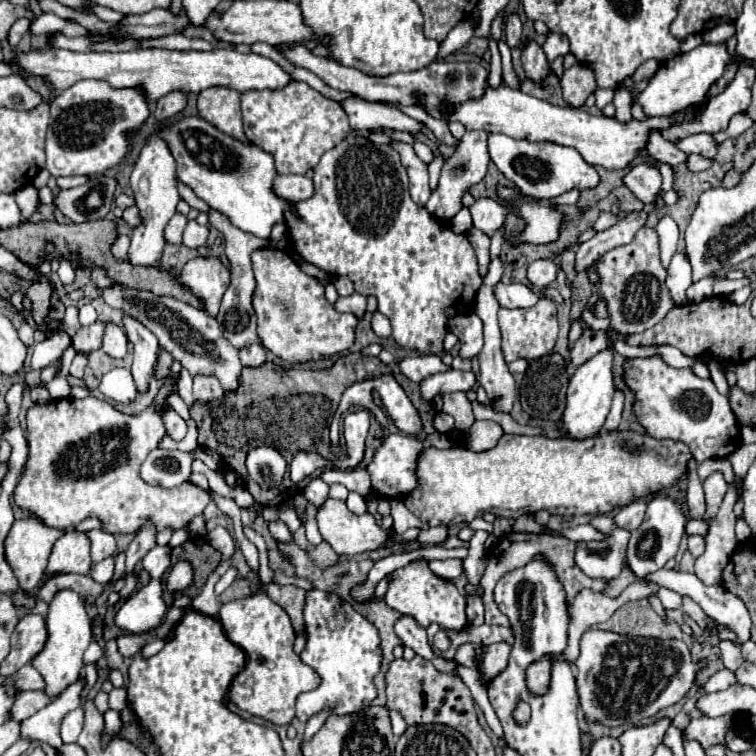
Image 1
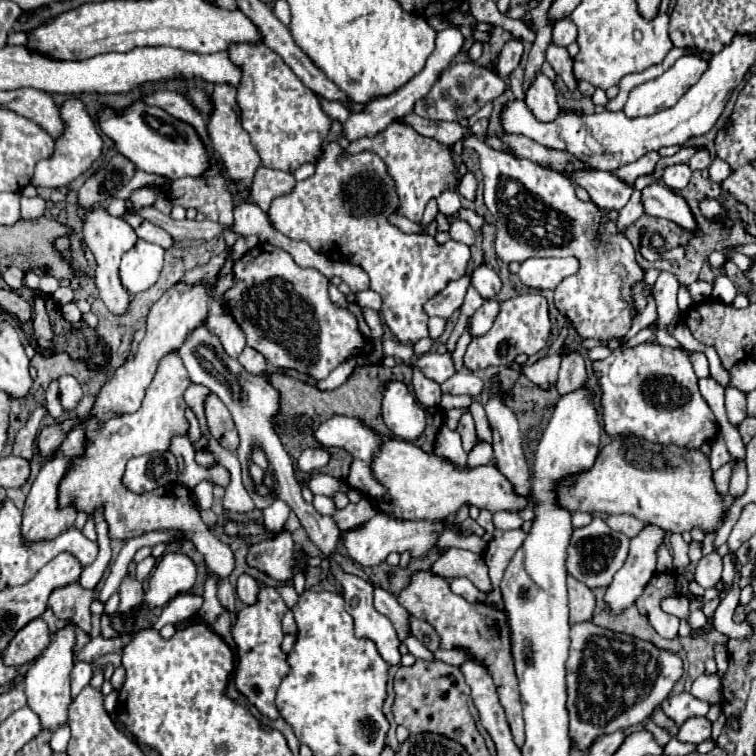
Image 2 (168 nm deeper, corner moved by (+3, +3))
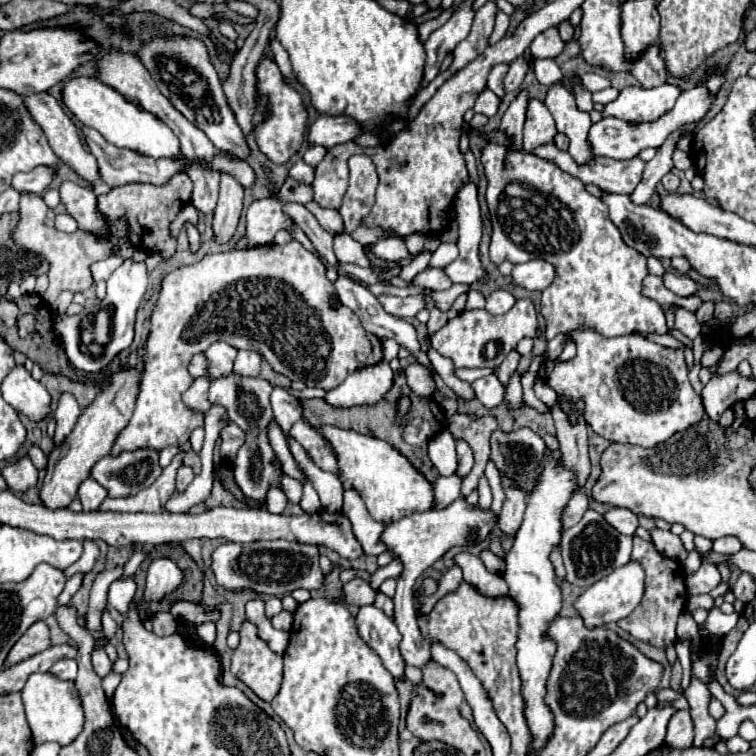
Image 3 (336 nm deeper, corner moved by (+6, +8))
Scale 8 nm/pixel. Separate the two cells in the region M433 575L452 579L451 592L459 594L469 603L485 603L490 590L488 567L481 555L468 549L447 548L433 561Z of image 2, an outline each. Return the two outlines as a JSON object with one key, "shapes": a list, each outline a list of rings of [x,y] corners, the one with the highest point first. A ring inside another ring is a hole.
{"shapes":[[[[447,548],[447,551],[433,561],[430,571],[446,579],[467,577],[484,593],[490,590],[488,567],[481,555],[468,549]]],[[[467,577],[452,579],[449,584],[451,592],[459,594],[469,603],[485,603],[487,594],[480,591]]]]}

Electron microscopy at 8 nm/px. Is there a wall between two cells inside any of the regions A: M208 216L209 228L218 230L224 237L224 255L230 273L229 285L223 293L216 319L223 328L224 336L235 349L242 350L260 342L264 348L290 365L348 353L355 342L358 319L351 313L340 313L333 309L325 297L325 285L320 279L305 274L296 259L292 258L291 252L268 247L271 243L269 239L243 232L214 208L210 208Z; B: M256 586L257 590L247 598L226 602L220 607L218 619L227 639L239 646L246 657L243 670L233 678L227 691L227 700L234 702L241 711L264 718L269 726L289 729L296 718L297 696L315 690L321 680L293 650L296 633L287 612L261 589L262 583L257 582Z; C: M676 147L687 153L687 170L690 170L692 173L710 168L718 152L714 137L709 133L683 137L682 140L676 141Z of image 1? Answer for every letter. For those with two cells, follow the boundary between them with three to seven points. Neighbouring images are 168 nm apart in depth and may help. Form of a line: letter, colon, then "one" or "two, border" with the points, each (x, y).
A: two, border (267, 247), (260, 247), (250, 255), (255, 282), (251, 305), (260, 341)
B: one
C: two, border (688, 155), (690, 153), (697, 153), (713, 159)

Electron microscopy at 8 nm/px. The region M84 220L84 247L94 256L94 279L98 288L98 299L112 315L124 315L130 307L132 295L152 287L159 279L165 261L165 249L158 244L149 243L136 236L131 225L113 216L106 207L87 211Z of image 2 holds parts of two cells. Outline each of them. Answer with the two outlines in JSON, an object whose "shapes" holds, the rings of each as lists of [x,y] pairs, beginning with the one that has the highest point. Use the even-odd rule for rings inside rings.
{"shapes":[[[[103,206],[87,211],[83,220],[84,247],[87,247],[92,252],[95,260],[94,279],[96,279],[95,283],[98,288],[98,299],[103,301],[112,315],[124,315],[130,307],[132,295],[122,285],[119,267],[123,254],[136,244],[138,239],[136,232],[121,216],[111,215],[111,212]]],[[[138,238],[121,258],[119,274],[122,285],[131,295],[146,291],[159,279],[164,261],[163,247]]]]}

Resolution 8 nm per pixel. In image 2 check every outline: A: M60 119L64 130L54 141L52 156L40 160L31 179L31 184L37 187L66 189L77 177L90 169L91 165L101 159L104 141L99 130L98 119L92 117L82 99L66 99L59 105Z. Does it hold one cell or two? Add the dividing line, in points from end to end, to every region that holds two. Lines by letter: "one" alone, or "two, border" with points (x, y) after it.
A: one

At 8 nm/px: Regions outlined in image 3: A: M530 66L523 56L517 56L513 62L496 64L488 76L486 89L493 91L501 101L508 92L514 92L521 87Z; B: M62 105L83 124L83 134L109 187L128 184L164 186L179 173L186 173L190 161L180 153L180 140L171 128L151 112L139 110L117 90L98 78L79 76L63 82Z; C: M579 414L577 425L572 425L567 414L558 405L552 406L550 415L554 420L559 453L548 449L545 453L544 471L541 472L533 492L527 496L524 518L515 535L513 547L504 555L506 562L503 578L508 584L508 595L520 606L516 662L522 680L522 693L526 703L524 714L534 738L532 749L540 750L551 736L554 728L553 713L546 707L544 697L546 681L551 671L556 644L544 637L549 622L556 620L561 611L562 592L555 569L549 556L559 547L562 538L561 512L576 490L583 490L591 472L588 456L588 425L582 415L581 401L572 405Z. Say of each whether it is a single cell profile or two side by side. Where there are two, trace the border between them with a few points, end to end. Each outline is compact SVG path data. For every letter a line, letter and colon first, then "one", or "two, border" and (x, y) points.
A: two, border (509, 65), (503, 78), (503, 88), (506, 92)
B: two, border (85, 126), (96, 129), (115, 145), (128, 147), (155, 158), (172, 157), (180, 153)
C: two, border (558, 453), (560, 463), (573, 473), (574, 486), (577, 489)

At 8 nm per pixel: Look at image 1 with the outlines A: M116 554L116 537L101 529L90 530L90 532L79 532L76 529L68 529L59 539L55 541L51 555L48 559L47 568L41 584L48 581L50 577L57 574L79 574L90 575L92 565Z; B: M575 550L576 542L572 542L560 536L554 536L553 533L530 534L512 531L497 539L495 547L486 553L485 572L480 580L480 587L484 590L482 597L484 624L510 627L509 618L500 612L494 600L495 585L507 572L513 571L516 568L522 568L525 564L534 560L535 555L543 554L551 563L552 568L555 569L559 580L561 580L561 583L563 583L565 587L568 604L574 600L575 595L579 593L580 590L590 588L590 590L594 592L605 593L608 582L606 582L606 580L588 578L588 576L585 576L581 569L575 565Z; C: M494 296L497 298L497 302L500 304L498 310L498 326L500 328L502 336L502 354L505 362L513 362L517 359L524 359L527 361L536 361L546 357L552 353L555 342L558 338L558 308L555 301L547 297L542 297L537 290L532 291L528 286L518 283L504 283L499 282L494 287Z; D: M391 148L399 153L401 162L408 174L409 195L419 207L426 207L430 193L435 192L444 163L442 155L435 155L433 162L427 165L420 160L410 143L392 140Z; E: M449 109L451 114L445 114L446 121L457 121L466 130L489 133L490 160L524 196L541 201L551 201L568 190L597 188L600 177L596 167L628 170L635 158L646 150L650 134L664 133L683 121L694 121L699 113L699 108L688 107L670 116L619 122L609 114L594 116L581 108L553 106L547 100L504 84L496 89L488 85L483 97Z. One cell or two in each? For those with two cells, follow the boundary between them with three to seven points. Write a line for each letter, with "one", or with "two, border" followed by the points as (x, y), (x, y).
A: two, border (87, 533), (86, 537), (89, 543), (89, 554), (92, 564)
B: one
C: two, border (541, 296), (529, 307), (500, 307)
D: two, border (428, 165), (429, 179), (430, 192)
E: two, border (489, 133), (504, 133), (516, 138), (566, 145), (572, 147), (595, 167)

